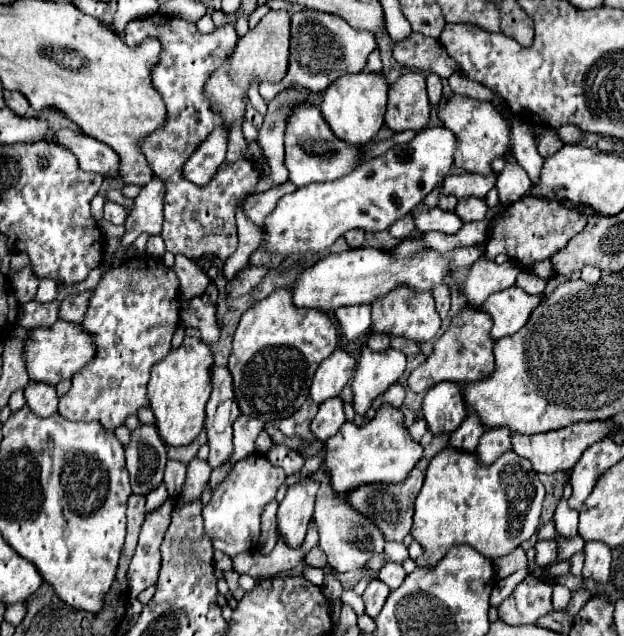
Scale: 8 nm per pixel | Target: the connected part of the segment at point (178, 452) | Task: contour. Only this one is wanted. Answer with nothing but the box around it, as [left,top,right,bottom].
[168,432,206,464]

